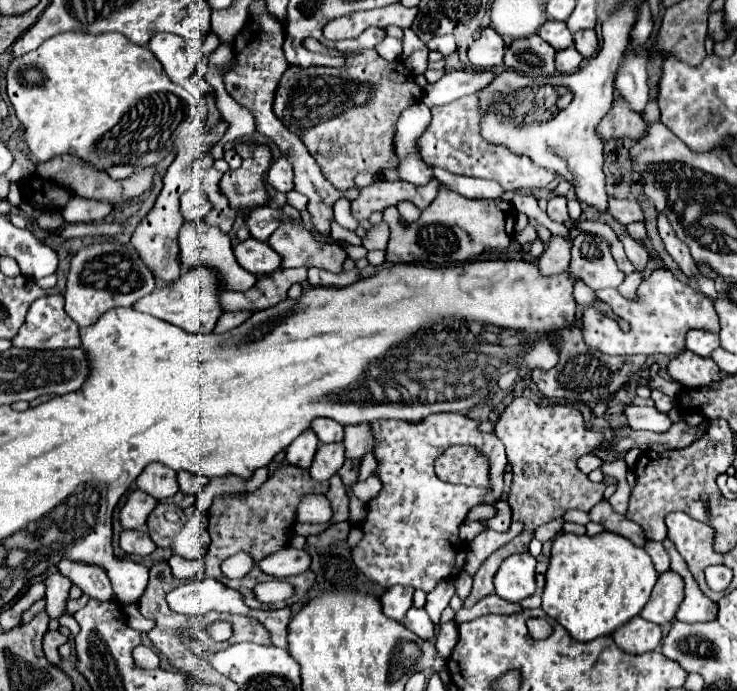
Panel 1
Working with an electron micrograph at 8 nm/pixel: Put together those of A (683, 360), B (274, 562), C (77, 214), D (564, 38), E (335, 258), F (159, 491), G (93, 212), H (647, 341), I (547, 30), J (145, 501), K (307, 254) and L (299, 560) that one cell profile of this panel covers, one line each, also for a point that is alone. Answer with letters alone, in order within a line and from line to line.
A
B L
C G
D I
E K
F
H
J

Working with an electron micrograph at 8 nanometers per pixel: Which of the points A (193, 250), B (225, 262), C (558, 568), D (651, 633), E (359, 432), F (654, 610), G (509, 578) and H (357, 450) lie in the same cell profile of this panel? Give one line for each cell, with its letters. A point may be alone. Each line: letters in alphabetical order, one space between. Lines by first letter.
A B
C
D
E H
F
G

